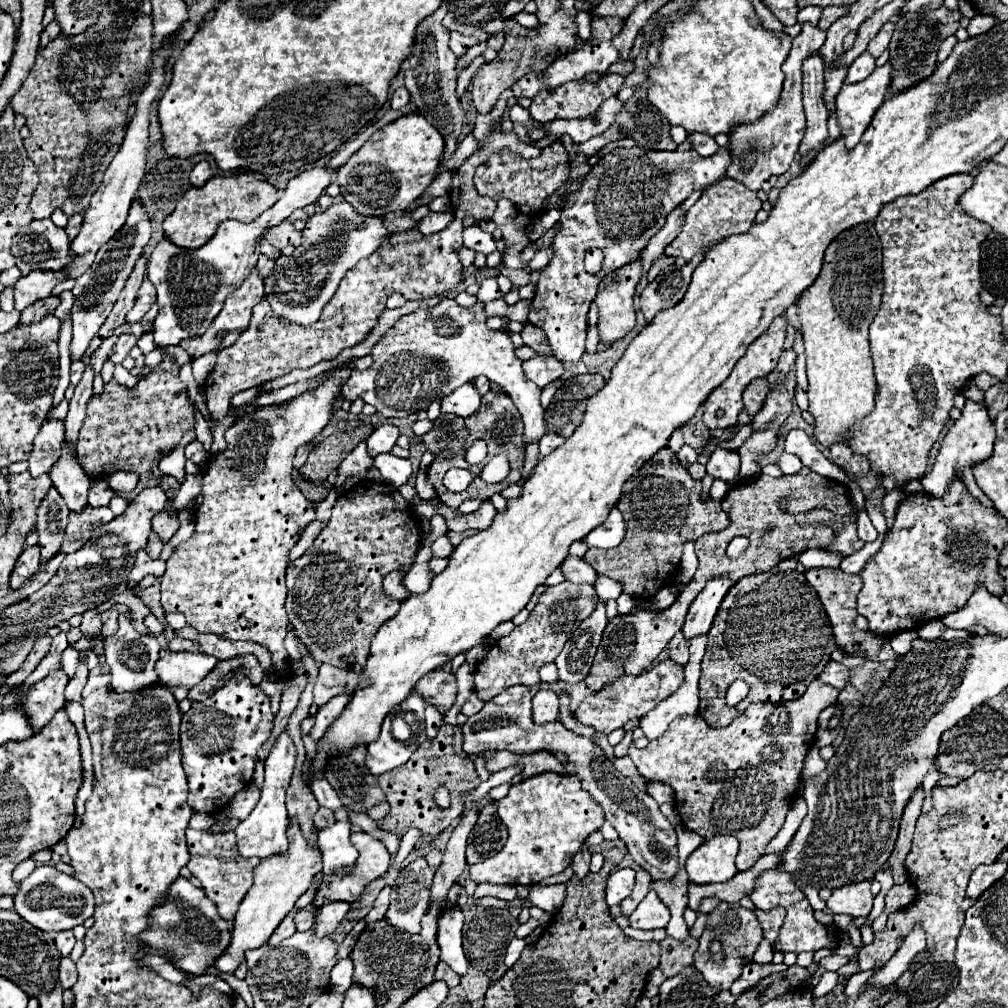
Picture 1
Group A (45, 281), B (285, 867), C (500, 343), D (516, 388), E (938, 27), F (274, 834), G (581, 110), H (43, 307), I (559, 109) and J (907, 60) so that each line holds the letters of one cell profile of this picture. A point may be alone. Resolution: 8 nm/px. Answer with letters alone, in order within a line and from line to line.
A
B
C D
E J
F
G I
H

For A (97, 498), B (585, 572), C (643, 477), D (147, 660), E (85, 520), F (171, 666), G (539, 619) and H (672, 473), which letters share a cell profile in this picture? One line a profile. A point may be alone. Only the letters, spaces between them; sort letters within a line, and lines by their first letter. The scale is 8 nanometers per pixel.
A
B
C H
D
E
F
G

